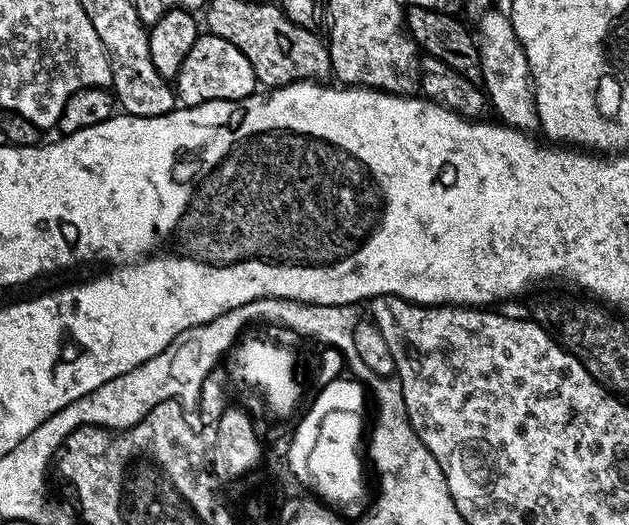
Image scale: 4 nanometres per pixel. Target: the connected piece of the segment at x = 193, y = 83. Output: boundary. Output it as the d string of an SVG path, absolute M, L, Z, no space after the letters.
M212 34L198 35L195 46L191 46L187 58L183 58L183 66L179 66L179 74L175 81L175 96L184 107L199 106L203 102L216 100L245 100L258 91L255 70L251 70L251 62L231 46L223 38Z

